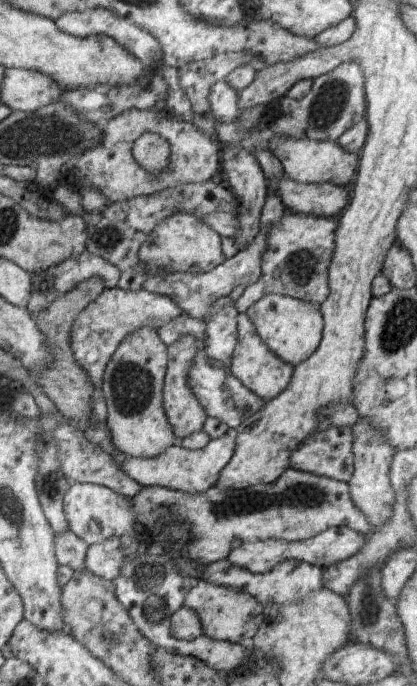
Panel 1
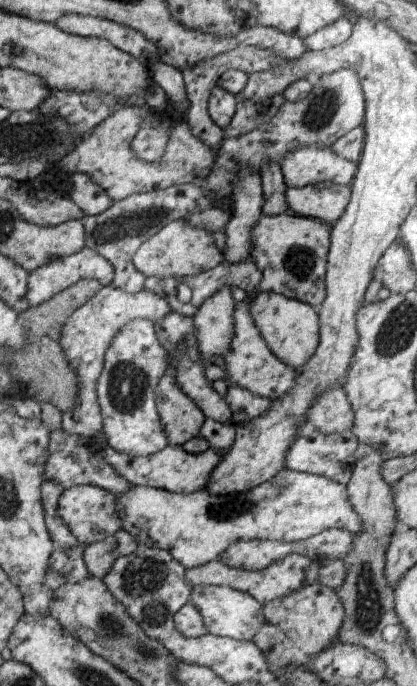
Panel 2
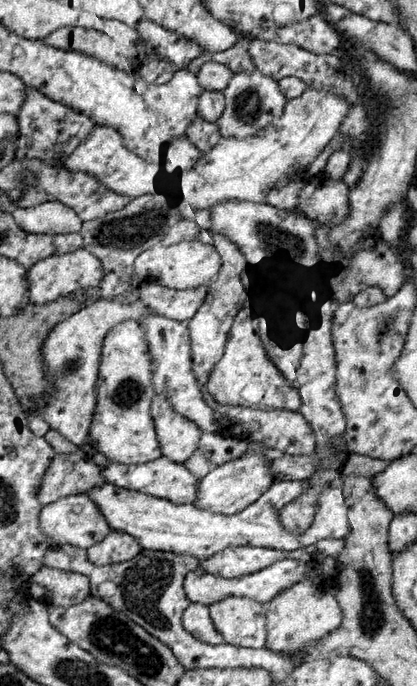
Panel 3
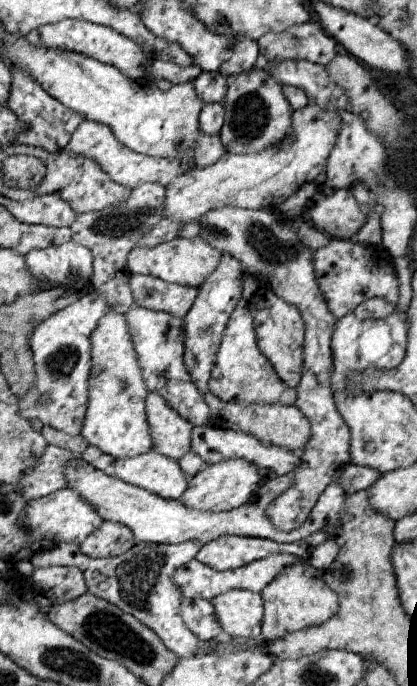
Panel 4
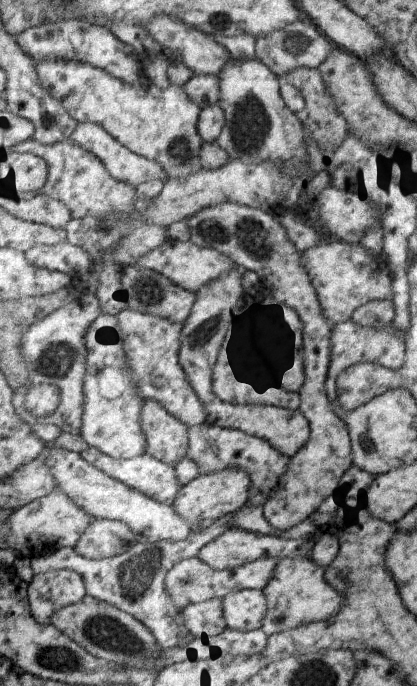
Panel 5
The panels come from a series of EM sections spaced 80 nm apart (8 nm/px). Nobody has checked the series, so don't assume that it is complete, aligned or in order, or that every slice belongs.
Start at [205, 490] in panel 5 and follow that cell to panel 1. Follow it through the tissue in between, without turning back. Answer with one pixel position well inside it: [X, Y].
[408, 101]

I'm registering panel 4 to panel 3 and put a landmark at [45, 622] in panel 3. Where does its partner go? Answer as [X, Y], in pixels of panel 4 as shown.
[41, 614]

